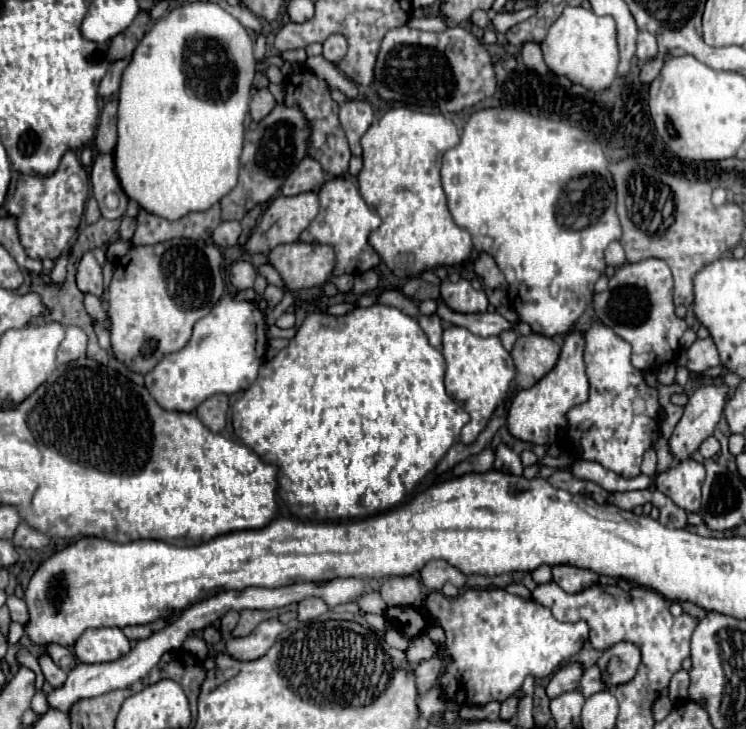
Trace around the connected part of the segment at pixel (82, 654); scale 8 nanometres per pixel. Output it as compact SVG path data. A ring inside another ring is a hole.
M93 628L85 630L75 642L75 654L79 662L101 664L115 662L131 650L129 640L119 628Z

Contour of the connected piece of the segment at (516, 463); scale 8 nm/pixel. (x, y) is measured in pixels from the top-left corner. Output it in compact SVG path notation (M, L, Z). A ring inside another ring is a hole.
M497 448L497 462L495 468L501 472L509 472L509 474L521 474L523 472L523 464L521 458L511 450L511 448Z

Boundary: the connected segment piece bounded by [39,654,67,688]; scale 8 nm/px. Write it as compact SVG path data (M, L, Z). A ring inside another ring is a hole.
M47 654L39 656L39 666L41 666L41 672L43 672L45 680L47 680L53 688L61 687L61 684L66 681L67 672L63 672Z

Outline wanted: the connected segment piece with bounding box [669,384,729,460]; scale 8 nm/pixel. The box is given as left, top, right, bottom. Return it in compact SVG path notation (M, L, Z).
M707 384L699 386L683 412L683 418L673 430L669 440L671 452L677 460L689 458L705 438L709 438L723 414L723 406L727 402L729 388L725 384Z

